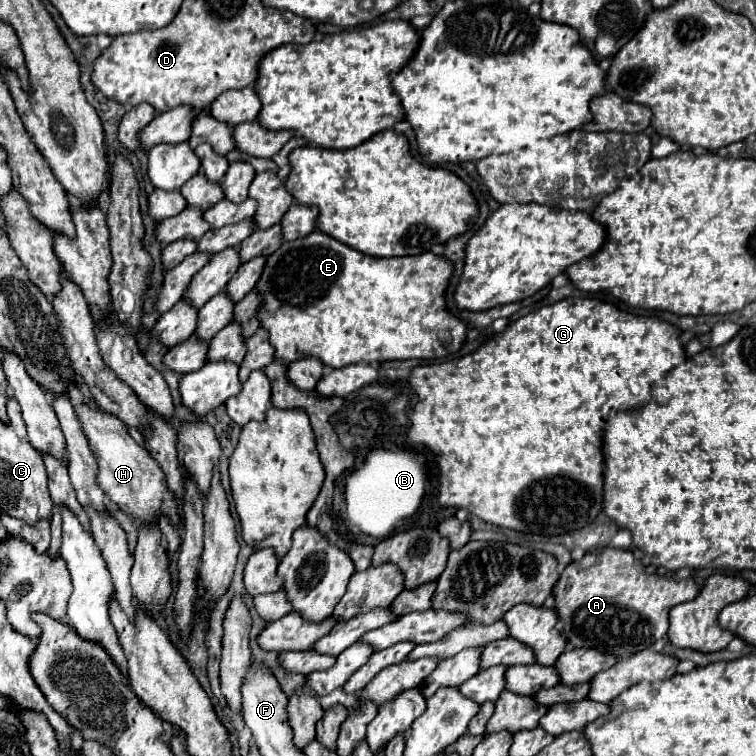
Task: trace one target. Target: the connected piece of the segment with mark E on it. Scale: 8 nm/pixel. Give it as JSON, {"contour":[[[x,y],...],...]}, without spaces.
{"contour":[[[315,230],[305,238],[283,242],[279,250],[265,258],[263,272],[255,286],[261,296],[257,318],[261,328],[269,332],[275,356],[283,362],[315,356],[325,366],[341,368],[353,362],[445,358],[461,348],[467,332],[465,322],[451,316],[445,308],[443,294],[451,272],[451,262],[431,252],[403,258],[371,258]]]}

